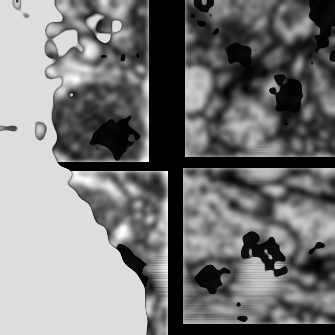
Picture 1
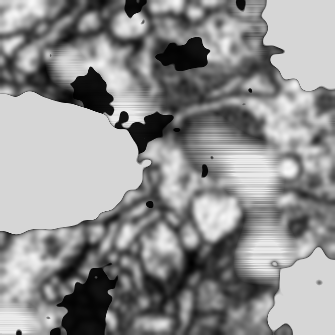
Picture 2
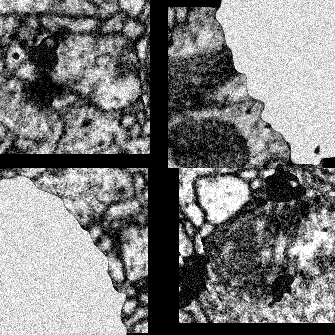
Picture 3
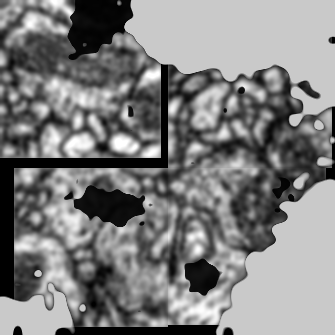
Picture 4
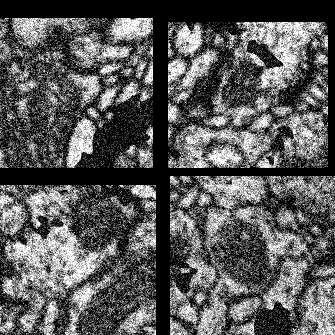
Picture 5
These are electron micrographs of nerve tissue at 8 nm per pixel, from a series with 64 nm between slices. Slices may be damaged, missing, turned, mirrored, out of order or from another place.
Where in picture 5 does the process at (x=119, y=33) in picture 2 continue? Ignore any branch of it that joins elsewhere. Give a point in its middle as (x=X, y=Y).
(x=240, y=309)

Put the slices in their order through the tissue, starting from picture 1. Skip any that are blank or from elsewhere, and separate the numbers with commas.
1, 2, 3, 4, 5

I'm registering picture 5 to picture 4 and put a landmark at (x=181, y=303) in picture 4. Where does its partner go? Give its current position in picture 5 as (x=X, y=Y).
(x=28, y=278)

